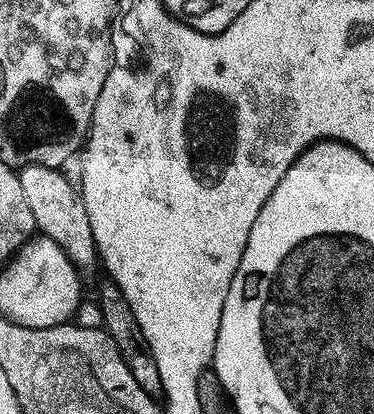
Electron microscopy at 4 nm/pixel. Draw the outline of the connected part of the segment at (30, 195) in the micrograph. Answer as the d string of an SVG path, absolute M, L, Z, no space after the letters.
M24 165L17 170L20 187L24 191L24 199L28 199L28 207L32 211L37 232L41 236L52 239L68 255L68 259L78 268L83 278L89 279L100 269L98 244L92 235L92 223L88 219L88 211L84 207L84 199L79 186L65 177L62 169L53 169L43 165Z

